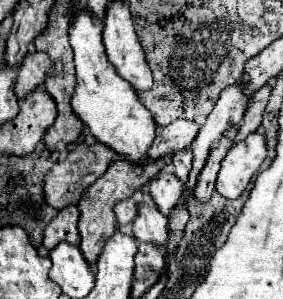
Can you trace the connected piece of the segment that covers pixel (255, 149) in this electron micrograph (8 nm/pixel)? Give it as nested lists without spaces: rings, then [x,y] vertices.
[[[255,131],[245,141],[237,141],[221,161],[221,171],[217,175],[217,191],[227,199],[237,199],[247,189],[251,179],[259,173],[265,159],[265,131]]]

